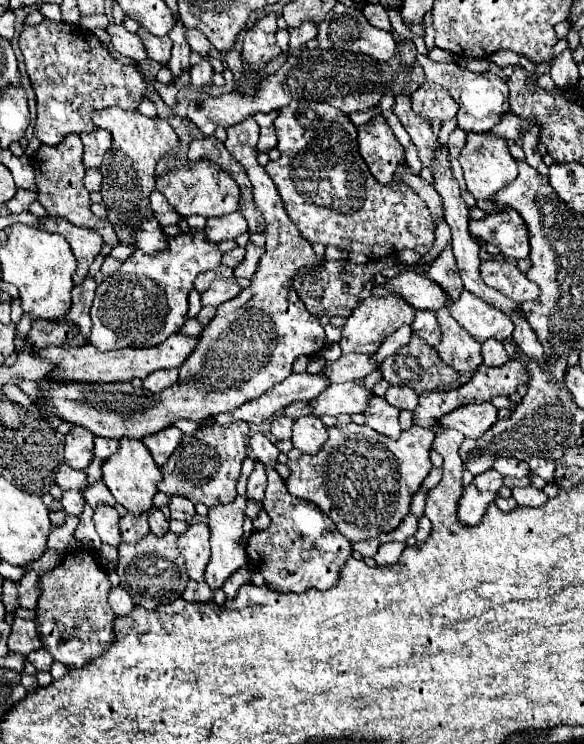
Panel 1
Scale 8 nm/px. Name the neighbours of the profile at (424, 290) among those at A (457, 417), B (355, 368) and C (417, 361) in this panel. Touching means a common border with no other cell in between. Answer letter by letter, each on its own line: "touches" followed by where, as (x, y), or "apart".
A: apart
B: apart
C: apart

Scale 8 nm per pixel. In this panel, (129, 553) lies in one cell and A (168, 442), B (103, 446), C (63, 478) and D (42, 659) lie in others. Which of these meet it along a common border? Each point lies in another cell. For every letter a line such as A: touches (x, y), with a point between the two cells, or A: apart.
A: apart
B: apart
C: apart
D: apart

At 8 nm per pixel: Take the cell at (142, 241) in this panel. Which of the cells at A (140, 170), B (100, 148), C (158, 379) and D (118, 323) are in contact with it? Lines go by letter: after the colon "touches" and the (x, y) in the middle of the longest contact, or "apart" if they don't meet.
A: touches (137, 226)
B: apart
C: apart
D: touches (153, 253)

